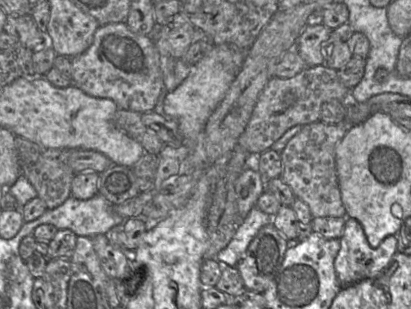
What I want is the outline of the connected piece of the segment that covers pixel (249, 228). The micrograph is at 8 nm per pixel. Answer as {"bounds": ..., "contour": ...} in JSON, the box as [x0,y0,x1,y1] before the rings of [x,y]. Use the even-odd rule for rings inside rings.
{"bounds":[215,205,272,267],"contour":[[[257,205],[252,207],[231,241],[215,256],[215,259],[221,265],[235,267],[259,230],[271,224],[272,218],[272,216],[260,210]]]}

